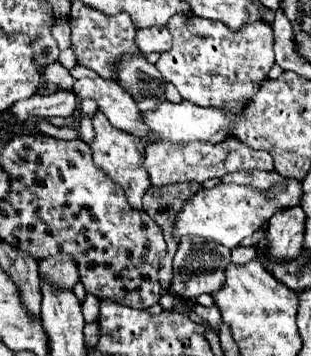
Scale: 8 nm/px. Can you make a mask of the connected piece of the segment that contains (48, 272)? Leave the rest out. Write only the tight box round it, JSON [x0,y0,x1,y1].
[39,253,79,289]

